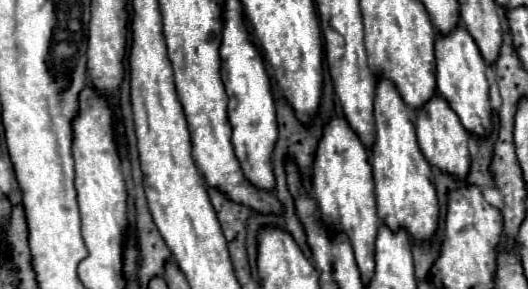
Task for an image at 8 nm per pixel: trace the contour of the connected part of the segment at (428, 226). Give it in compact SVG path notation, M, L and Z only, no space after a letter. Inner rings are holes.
M380 77L376 81L374 97L374 145L370 163L374 171L374 195L378 217L392 231L404 227L412 239L430 239L438 227L438 199L432 181L432 167L422 155L412 123L412 113L402 101L396 85Z

